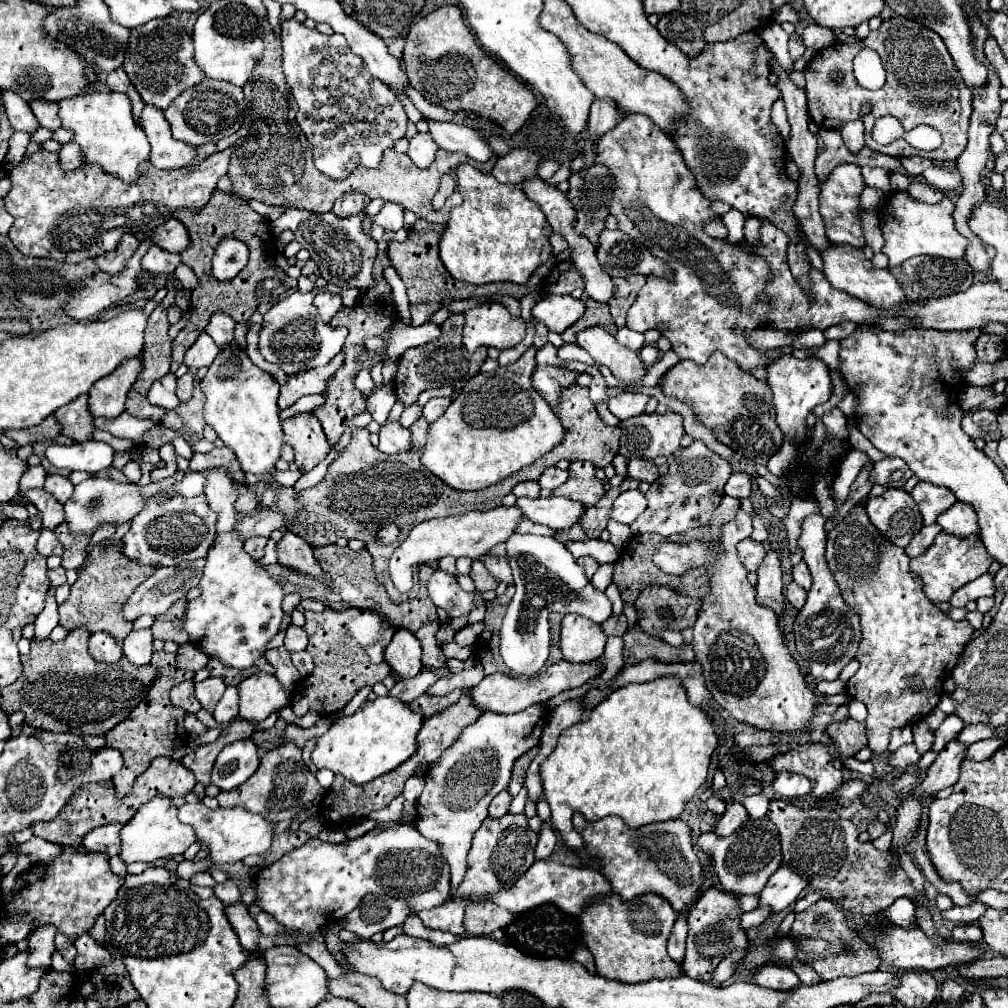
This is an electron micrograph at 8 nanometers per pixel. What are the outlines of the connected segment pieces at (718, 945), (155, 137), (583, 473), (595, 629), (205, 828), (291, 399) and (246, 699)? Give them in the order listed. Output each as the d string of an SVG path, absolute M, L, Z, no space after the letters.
M715 888L705 890L689 910L687 922L689 922L689 936L687 936L687 948L685 948L685 958L681 962L681 968L693 980L709 982L713 976L713 970L727 954L731 954L735 948L747 948L747 942L745 942L747 936L745 936L745 930L739 928L739 908L733 894L727 894Z
M145 104L141 120L143 120L143 132L147 134L151 144L149 162L155 168L163 168L163 170L181 168L193 162L193 158L197 156L197 146L189 146L185 142L173 140L169 122L165 120L159 108Z
M573 462L569 466L569 480L551 492L551 496L563 496L585 504L585 510L597 504L603 494L603 482L595 476L595 466L591 462Z
M567 614L561 624L561 652L567 662L589 664L603 656L607 636L599 624L577 614Z
M195 802L195 804L183 804L179 808L179 820L189 824L195 830L197 844L201 850L207 850L207 858L213 862L213 866L231 864L237 860L243 860L249 854L263 854L271 846L273 838L273 822L265 820L259 814L251 814L243 808L217 808L209 810L207 806Z
M337 354L327 366L313 368L309 372L289 374L285 382L281 382L281 394L279 394L279 410L285 410L293 406L301 396L305 394L321 394L325 390L327 378L343 364L343 354Z
M253 674L239 686L239 716L249 722L263 722L271 712L289 706L291 694L283 690L279 680L271 674Z

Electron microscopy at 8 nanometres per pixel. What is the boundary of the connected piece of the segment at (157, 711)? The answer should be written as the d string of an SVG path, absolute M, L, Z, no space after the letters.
M165 650L153 652L151 666L159 668L159 676L153 682L153 686L149 686L145 700L141 700L141 704L137 704L137 708L133 708L133 712L121 724L117 724L117 728L113 728L113 732L105 734L105 746L117 748L123 754L123 768L113 778L117 798L125 798L127 792L133 790L135 778L145 772L145 768L149 766L149 760L153 760L155 756L171 758L173 746L177 746L177 742L179 742L179 724L183 720L185 710L171 706L169 690L173 688L173 684L191 680L193 672L179 670L175 666L175 654L167 654Z

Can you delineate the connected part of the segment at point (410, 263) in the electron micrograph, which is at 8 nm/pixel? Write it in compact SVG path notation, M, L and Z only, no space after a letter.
M419 218L413 228L409 230L409 236L405 242L389 242L389 250L387 250L387 256L389 260L393 262L397 274L401 276L403 284L407 286L407 296L409 296L409 302L411 302L411 324L413 326L421 326L429 320L429 316L441 308L441 300L445 296L449 298L479 298L479 296L491 296L491 294L505 294L505 296L511 296L515 300L521 300L523 296L535 292L541 284L541 280L553 270L555 266L555 260L551 258L547 264L543 264L541 268L537 268L537 272L533 272L529 284L483 284L483 286L475 286L475 284L465 284L465 282L455 282L449 272L445 270L441 258L439 258L439 240L441 240L441 234L443 234L445 226L443 224L435 224L435 222L429 222L429 220L423 220Z

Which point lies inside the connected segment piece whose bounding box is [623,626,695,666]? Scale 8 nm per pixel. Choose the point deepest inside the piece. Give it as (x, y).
(639, 646)

